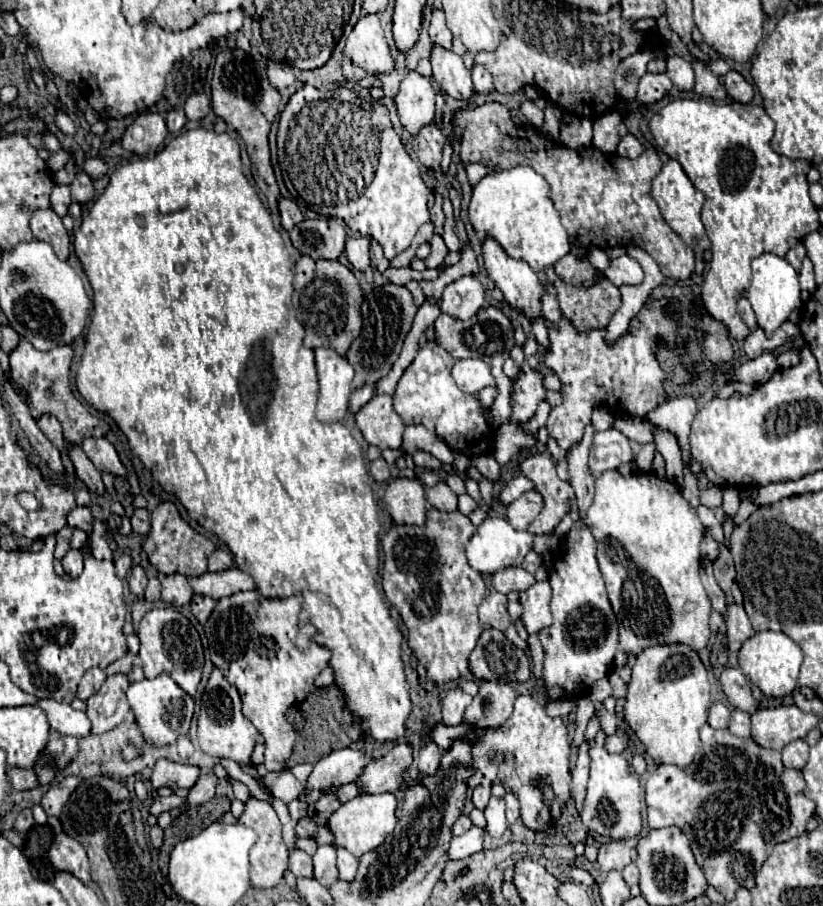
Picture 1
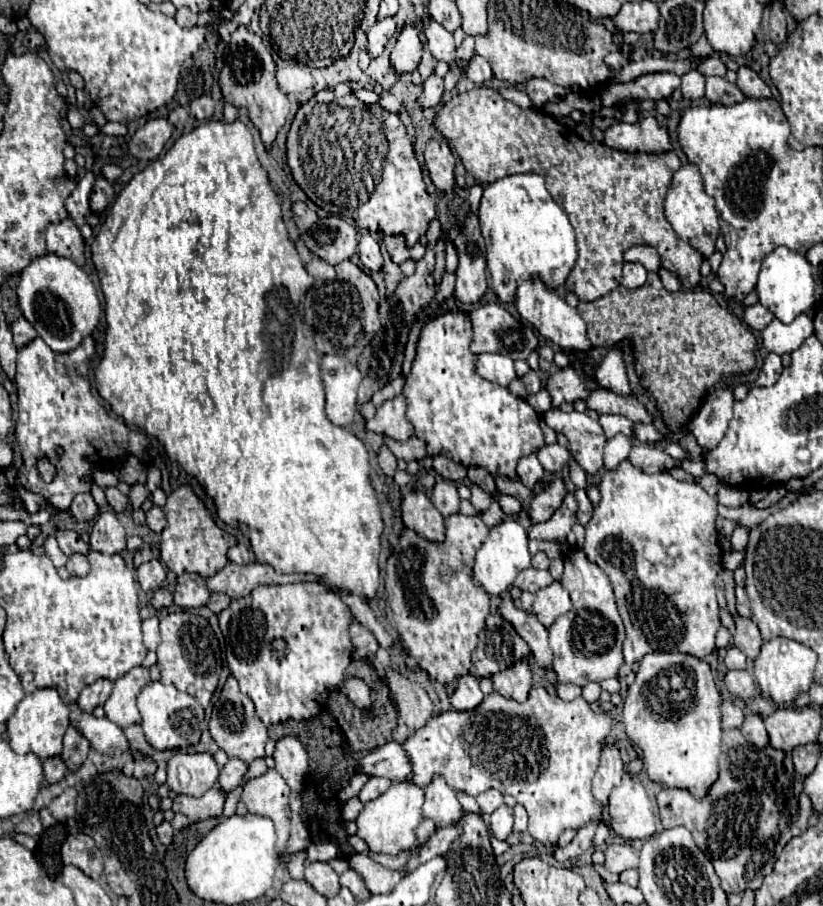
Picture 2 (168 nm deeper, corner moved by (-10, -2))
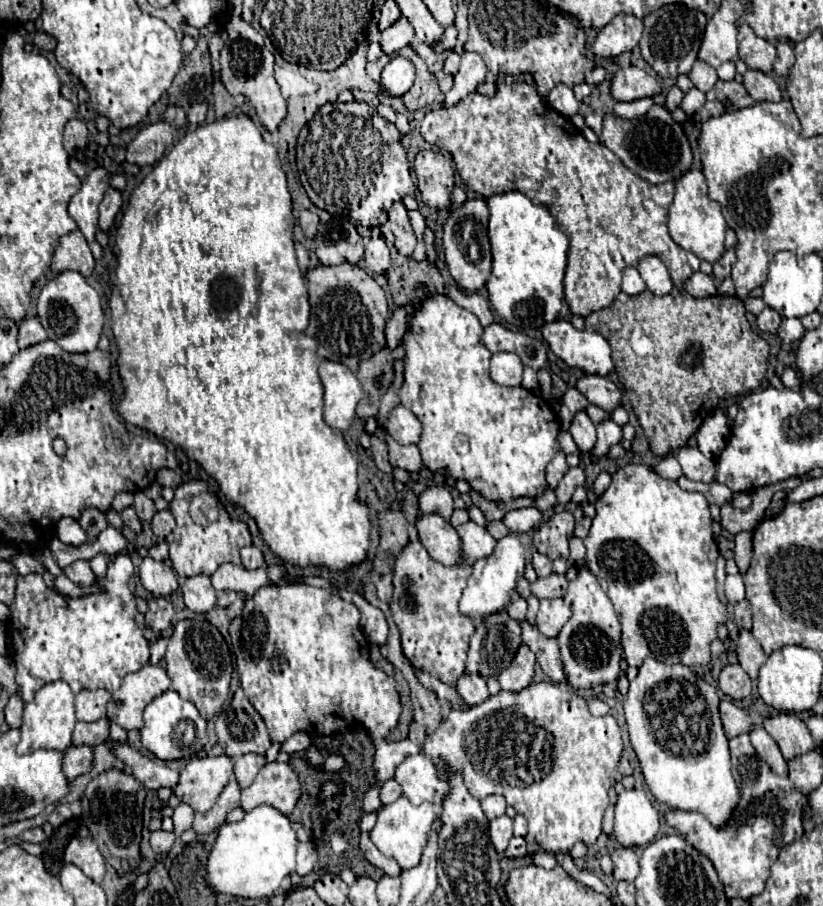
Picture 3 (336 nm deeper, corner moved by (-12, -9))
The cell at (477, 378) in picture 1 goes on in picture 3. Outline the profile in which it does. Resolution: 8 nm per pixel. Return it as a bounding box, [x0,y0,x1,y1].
[490,352,522,386]

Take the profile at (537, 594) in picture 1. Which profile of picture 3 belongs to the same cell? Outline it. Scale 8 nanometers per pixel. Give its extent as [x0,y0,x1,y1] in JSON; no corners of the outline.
[536,598,570,638]

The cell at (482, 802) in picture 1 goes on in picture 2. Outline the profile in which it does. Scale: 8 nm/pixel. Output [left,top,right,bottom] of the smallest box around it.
[476,789,504,817]

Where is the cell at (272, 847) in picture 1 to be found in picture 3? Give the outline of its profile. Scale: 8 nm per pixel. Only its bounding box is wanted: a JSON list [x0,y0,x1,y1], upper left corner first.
[242,762,300,814]

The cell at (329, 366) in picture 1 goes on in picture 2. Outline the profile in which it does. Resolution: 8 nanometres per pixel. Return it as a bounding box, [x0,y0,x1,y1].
[322,355,362,427]

